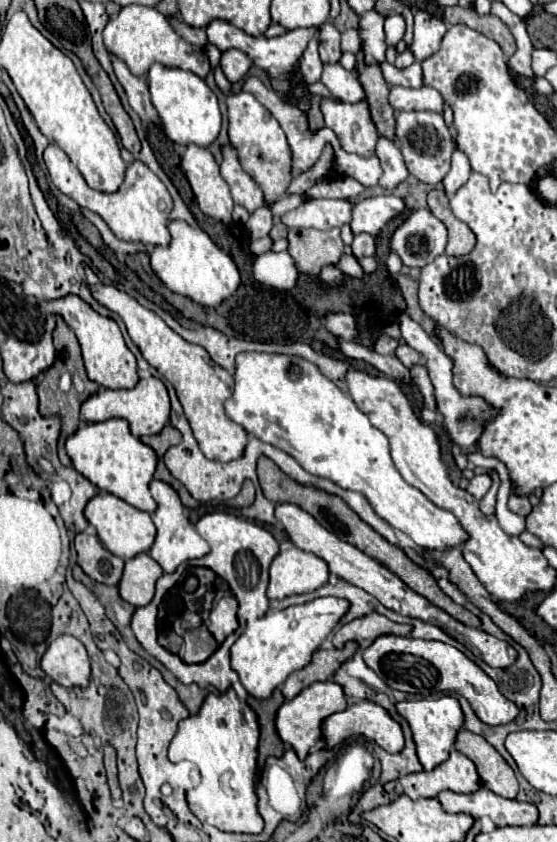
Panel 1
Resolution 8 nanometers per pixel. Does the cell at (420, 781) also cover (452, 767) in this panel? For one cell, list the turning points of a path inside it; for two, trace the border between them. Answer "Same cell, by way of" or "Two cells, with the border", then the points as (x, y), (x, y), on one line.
Same cell, by way of (441, 784)

